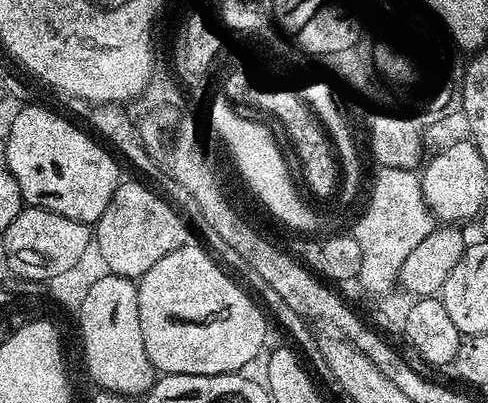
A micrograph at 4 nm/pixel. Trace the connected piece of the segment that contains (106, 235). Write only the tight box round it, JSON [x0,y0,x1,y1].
[94,181,189,280]

